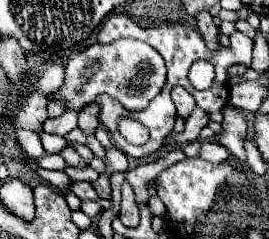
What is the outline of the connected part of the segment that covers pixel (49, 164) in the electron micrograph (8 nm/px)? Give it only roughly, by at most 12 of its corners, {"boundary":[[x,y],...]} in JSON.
{"boundary":[[43,155],[33,159],[37,167],[61,169],[67,167],[61,155]]}

